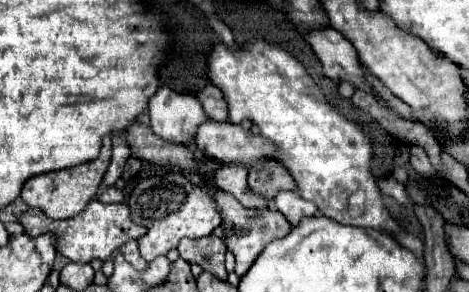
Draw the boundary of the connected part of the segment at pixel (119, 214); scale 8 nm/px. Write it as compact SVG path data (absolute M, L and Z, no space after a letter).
M92 199L82 213L72 219L50 219L46 213L36 209L26 209L20 217L24 231L30 237L38 237L44 233L52 233L58 239L58 251L76 263L90 263L92 259L108 259L114 251L118 251L128 239L140 239L146 233L146 227L140 227L132 221L130 209L126 203L100 203Z

